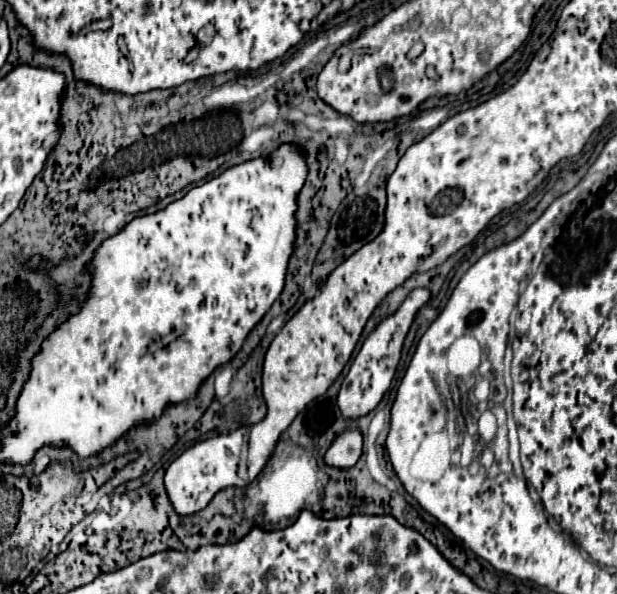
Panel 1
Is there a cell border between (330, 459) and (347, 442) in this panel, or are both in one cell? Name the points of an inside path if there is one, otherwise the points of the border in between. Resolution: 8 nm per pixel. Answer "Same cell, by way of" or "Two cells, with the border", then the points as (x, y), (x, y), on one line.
Same cell, by way of (336, 450)

